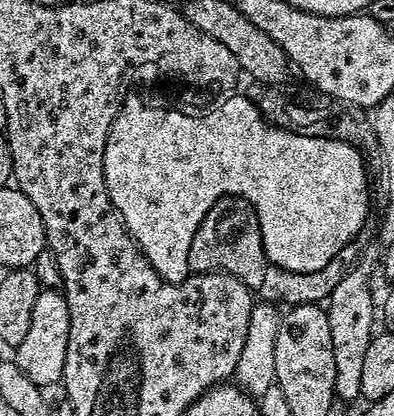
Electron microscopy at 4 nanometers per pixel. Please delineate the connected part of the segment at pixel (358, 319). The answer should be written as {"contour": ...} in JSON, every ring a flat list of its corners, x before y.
{"contour":[[361,260,353,266,334,292,326,299,326,309,330,320,330,336,334,340,334,368,336,369,336,397,361,397,362,363,366,357,366,348,374,337,372,321,378,318,378,302,372,299,372,266,367,260]]}

